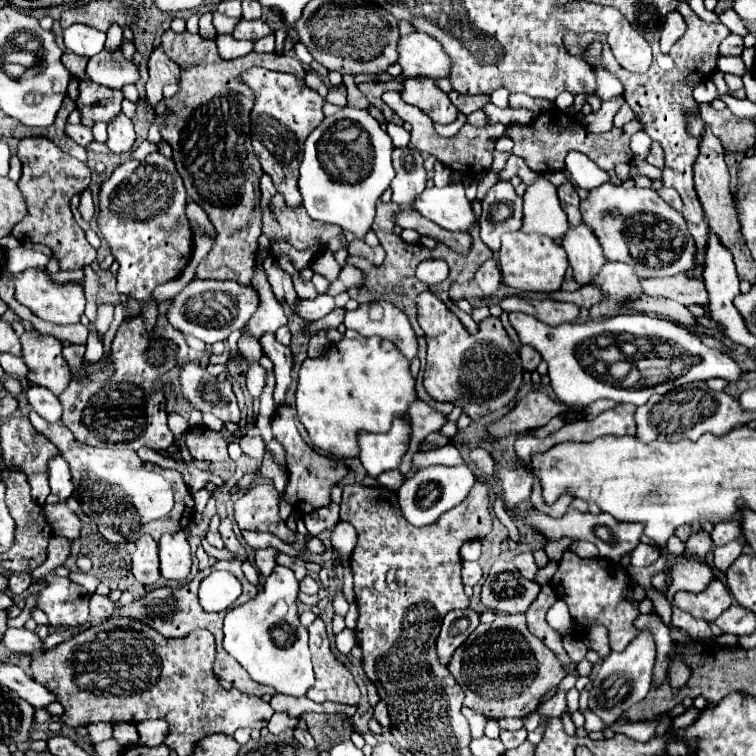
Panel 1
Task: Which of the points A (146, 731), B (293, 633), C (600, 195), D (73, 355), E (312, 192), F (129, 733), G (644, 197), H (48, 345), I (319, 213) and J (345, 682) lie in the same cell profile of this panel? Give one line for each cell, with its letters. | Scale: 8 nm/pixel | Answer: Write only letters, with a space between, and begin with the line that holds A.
A
B
C G
D
E I
F
H
J

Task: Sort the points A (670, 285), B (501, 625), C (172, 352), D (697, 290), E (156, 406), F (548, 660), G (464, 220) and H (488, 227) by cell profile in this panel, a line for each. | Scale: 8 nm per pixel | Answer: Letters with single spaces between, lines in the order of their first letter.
A D
B F
C E
G
H

